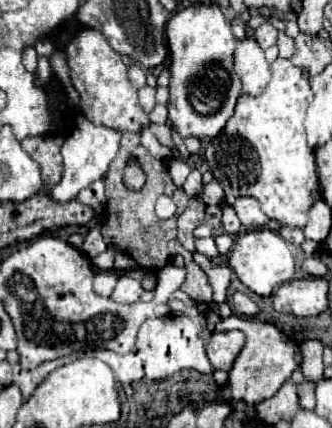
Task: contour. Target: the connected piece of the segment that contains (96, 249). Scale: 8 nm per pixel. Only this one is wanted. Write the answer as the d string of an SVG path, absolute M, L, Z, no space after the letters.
M97 226L89 230L89 234L85 236L85 242L83 242L81 250L83 250L89 258L95 258L97 254L101 254L101 252L105 252L105 250L107 250L107 244L103 242L101 232L99 232L99 228L97 228Z

